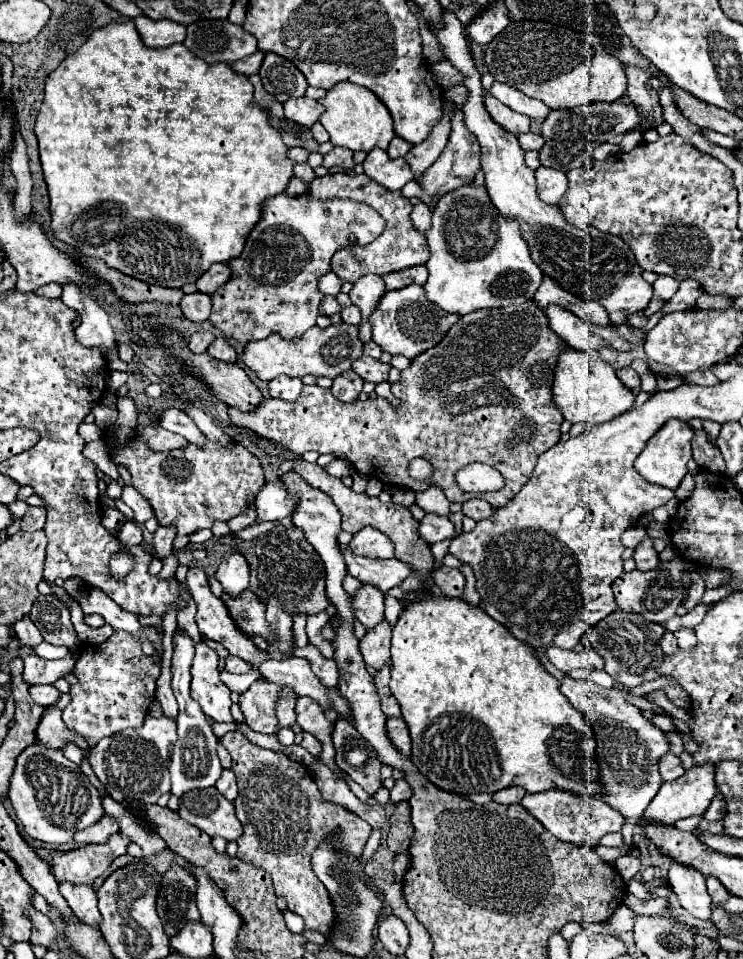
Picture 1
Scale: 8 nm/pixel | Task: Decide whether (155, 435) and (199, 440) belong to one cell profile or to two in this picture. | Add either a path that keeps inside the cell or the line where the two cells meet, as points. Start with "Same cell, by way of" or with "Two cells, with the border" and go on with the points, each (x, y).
Two cells, with the border (158, 423), (163, 428), (165, 428), (165, 430), (169, 430), (169, 432), (174, 432), (175, 434), (183, 436), (183, 438), (187, 440), (188, 445)

